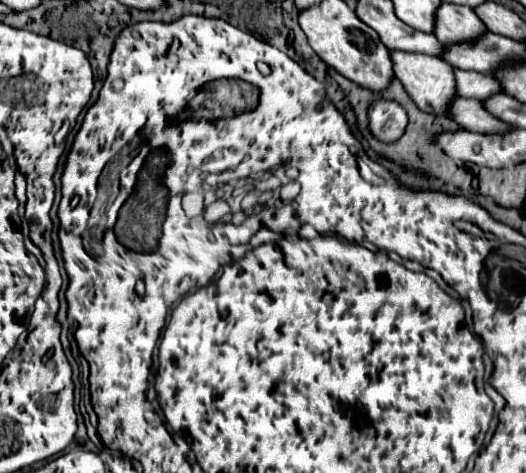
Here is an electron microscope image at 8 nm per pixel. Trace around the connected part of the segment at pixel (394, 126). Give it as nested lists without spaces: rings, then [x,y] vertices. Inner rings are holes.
[[[379,100],[373,102],[369,108],[369,128],[371,132],[383,140],[393,142],[397,140],[407,126],[405,110],[393,100]]]

